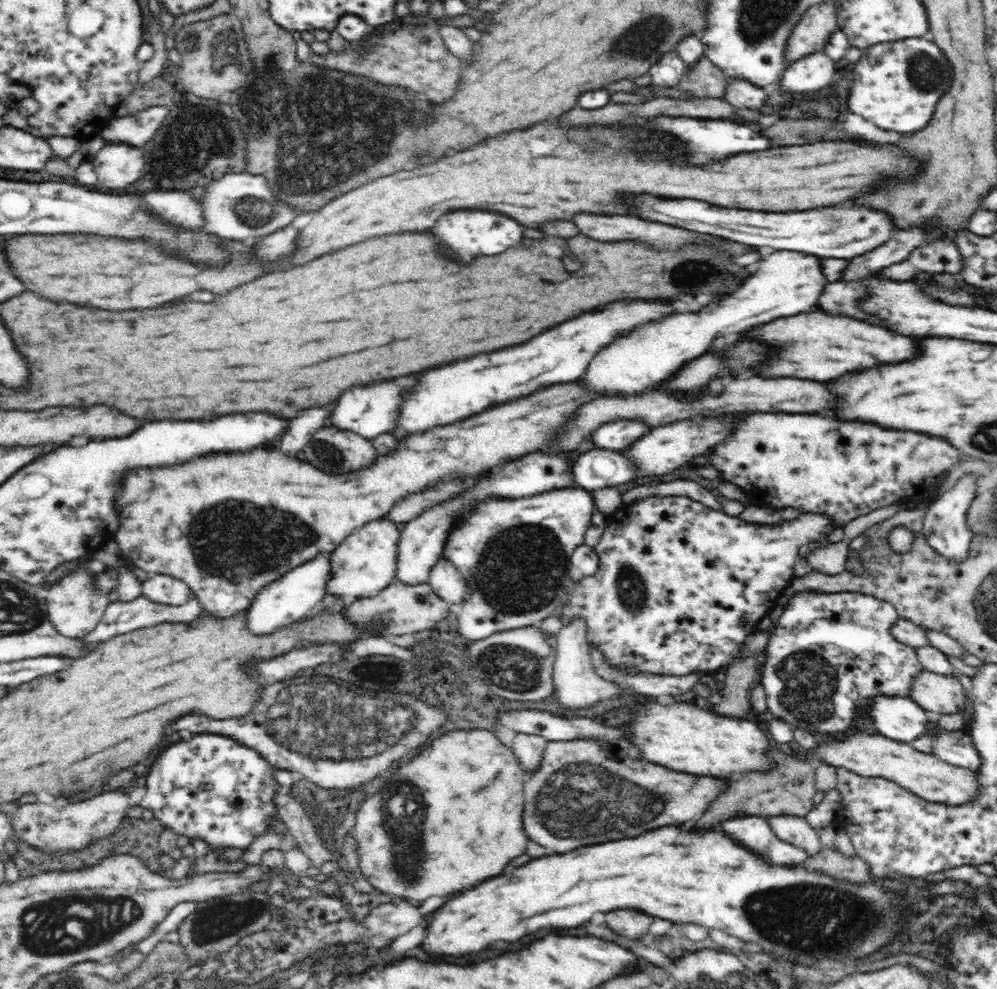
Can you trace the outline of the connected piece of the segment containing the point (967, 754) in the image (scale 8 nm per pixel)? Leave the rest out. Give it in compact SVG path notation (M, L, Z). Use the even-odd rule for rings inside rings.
M965 729L944 730L933 741L933 747L929 753L952 766L961 766L976 771L981 765L979 754Z

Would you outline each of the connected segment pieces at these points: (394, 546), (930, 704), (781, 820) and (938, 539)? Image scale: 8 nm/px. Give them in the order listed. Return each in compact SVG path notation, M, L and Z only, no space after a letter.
M386 517L367 522L352 532L331 552L333 574L326 584L327 594L350 601L378 596L396 580L400 534L396 523Z
M926 669L912 679L908 698L933 716L964 712L966 701L969 702L956 676L934 674Z
M780 815L763 817L778 839L803 848L808 856L816 854L820 848L819 830L812 827L805 818Z
M968 473L958 479L958 482L932 502L924 516L922 534L928 544L928 550L938 552L940 555L953 562L968 560L972 531L966 523L966 512L976 498L976 478L978 475Z

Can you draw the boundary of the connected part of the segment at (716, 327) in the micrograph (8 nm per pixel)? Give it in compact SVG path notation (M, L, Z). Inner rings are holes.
M790 250L772 252L760 260L758 272L748 278L736 294L724 296L724 300L704 306L698 314L680 312L654 324L640 326L630 336L610 344L592 360L582 382L590 390L606 394L638 395L638 392L642 393L642 390L652 386L662 386L662 382L672 378L684 362L704 354L704 350L712 346L714 338L738 334L768 320L796 316L800 312L812 310L818 304L827 281L816 256Z

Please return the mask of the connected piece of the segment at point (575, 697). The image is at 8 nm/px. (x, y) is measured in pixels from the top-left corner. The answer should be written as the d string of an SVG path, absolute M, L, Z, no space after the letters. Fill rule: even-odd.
M574 620L568 626L564 626L558 632L553 640L554 650L556 651L556 660L554 660L554 698L560 700L564 708L590 708L592 704L608 698L618 698L620 694L628 694L623 688L620 688L613 682L604 680L593 671L591 656L589 653L589 642L586 639L587 627L584 620Z

